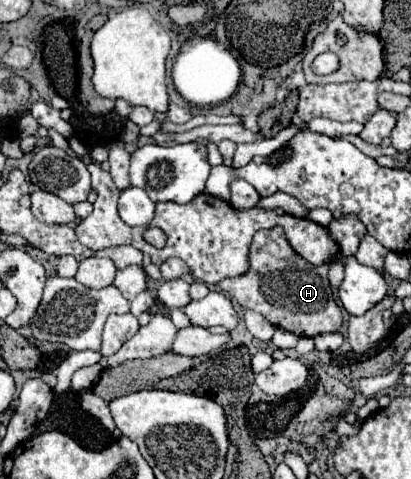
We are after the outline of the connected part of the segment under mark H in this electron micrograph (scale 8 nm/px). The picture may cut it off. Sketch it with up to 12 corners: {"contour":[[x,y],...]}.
{"contour":[[260,229],[250,269],[216,287],[274,327],[338,331],[328,269],[294,253],[284,229]]}

